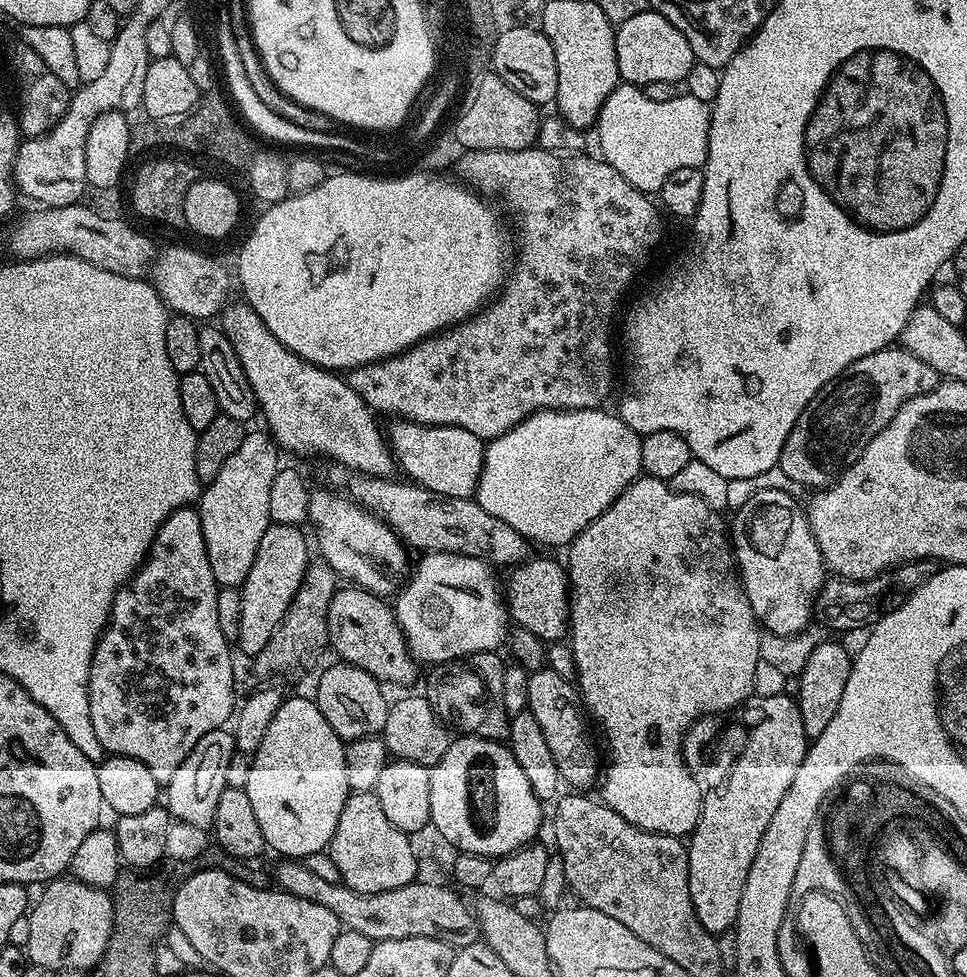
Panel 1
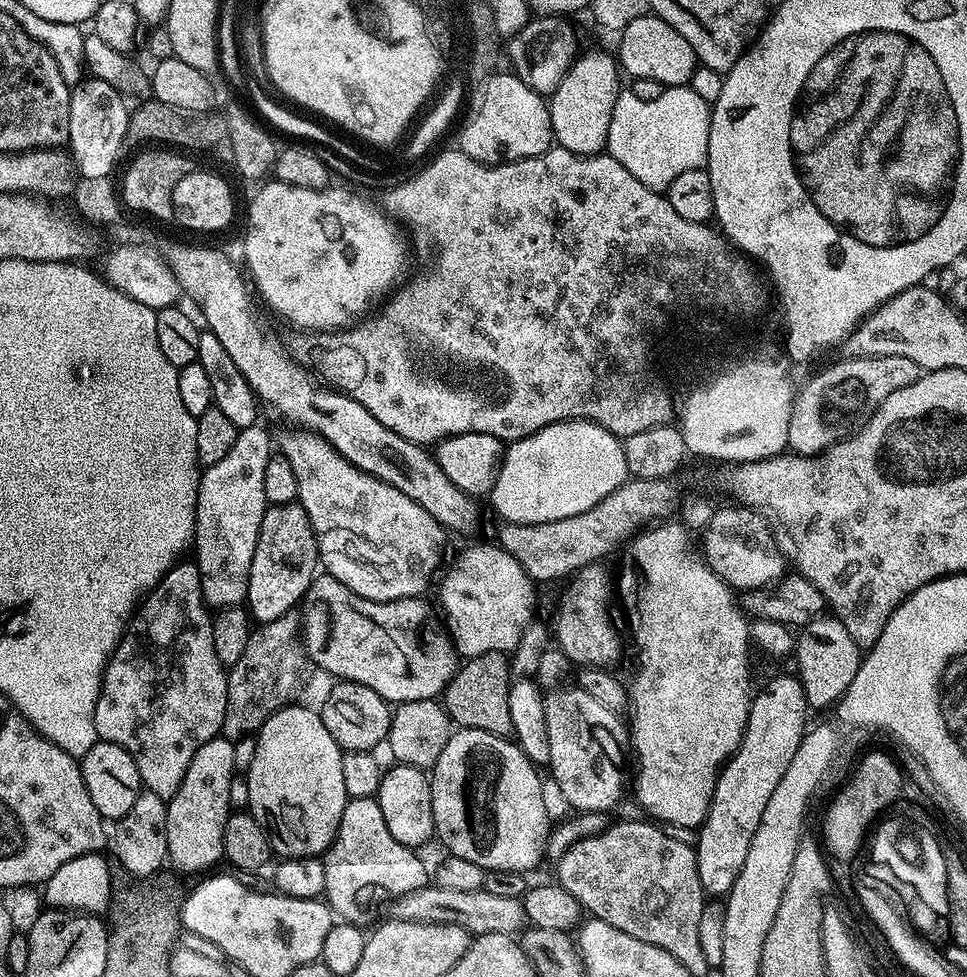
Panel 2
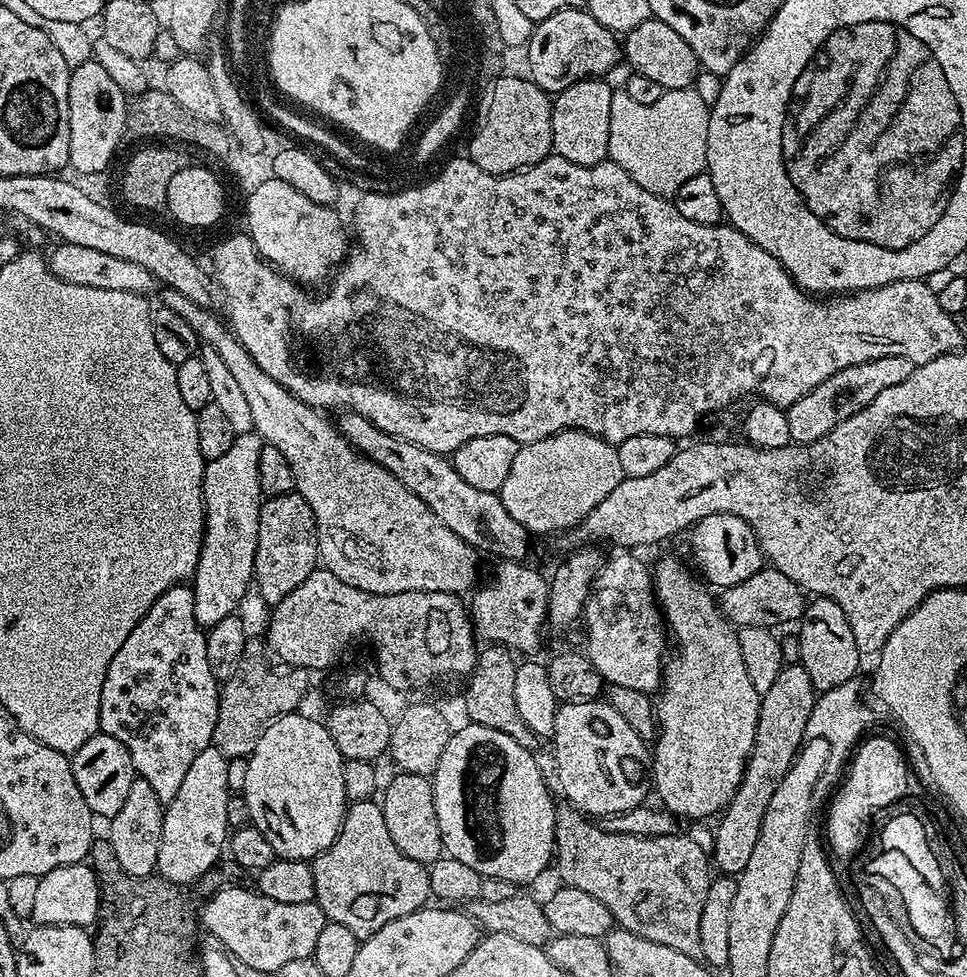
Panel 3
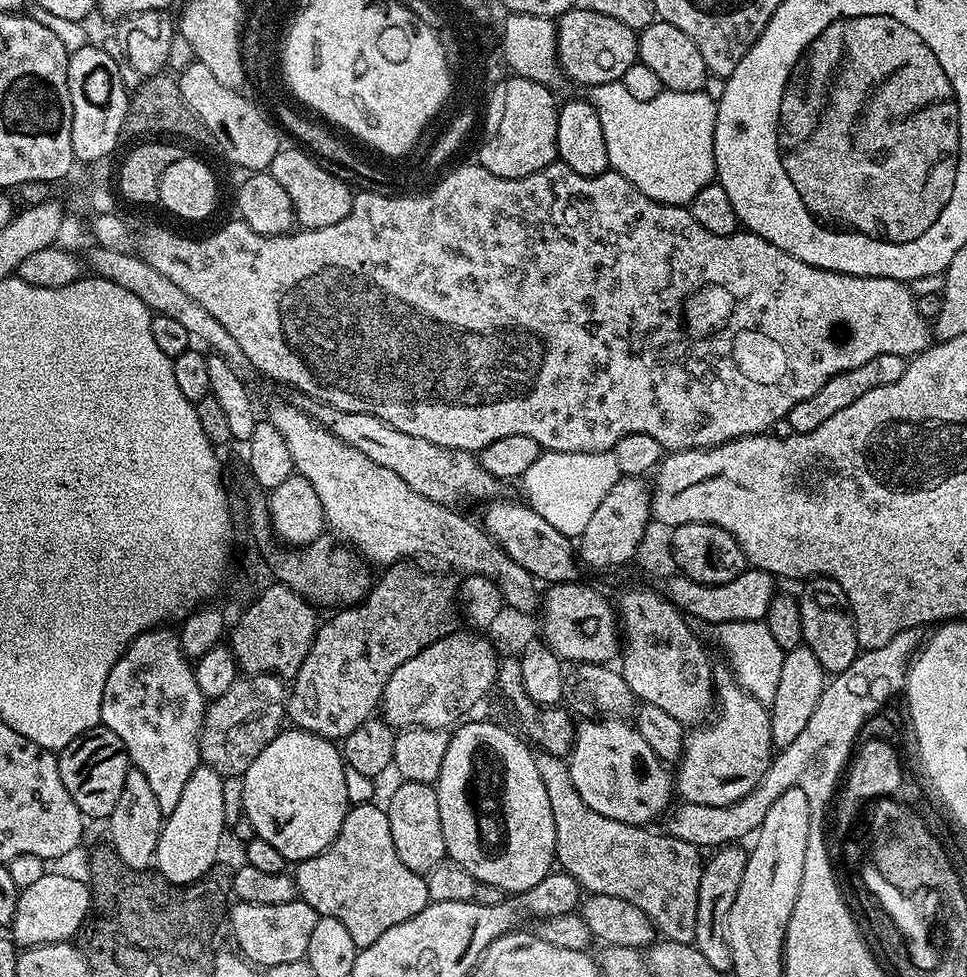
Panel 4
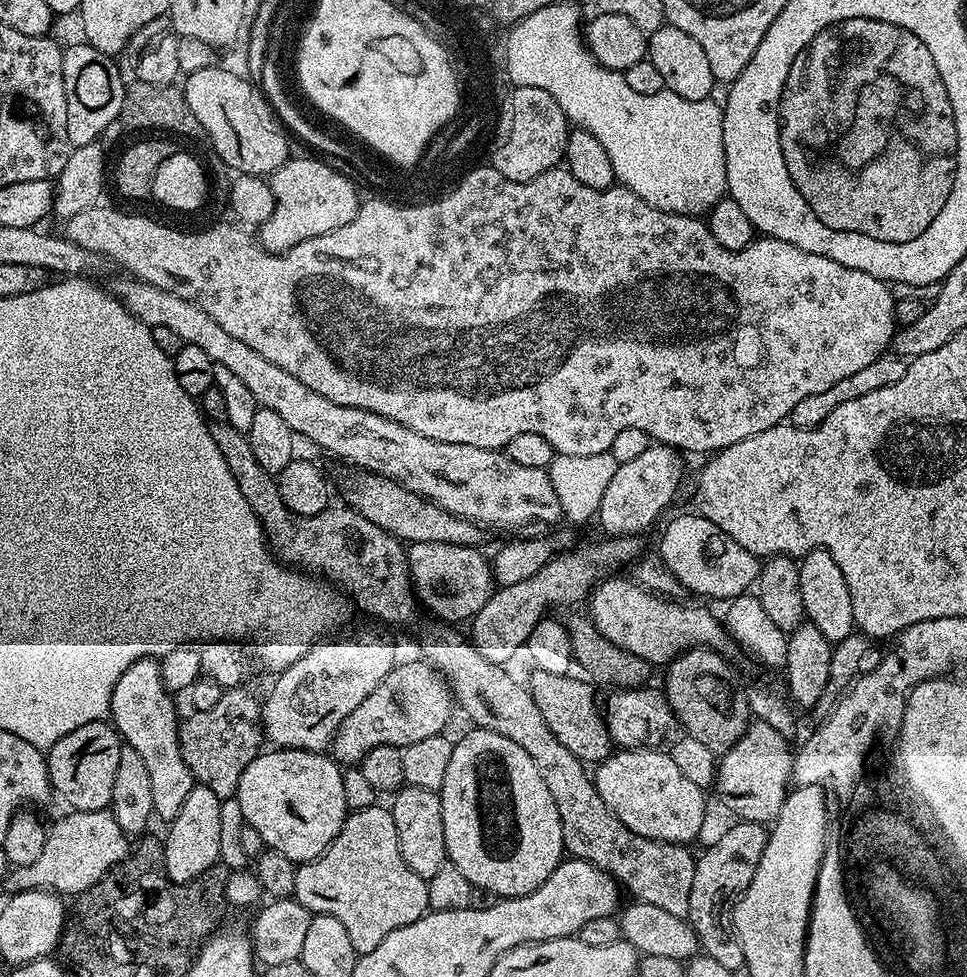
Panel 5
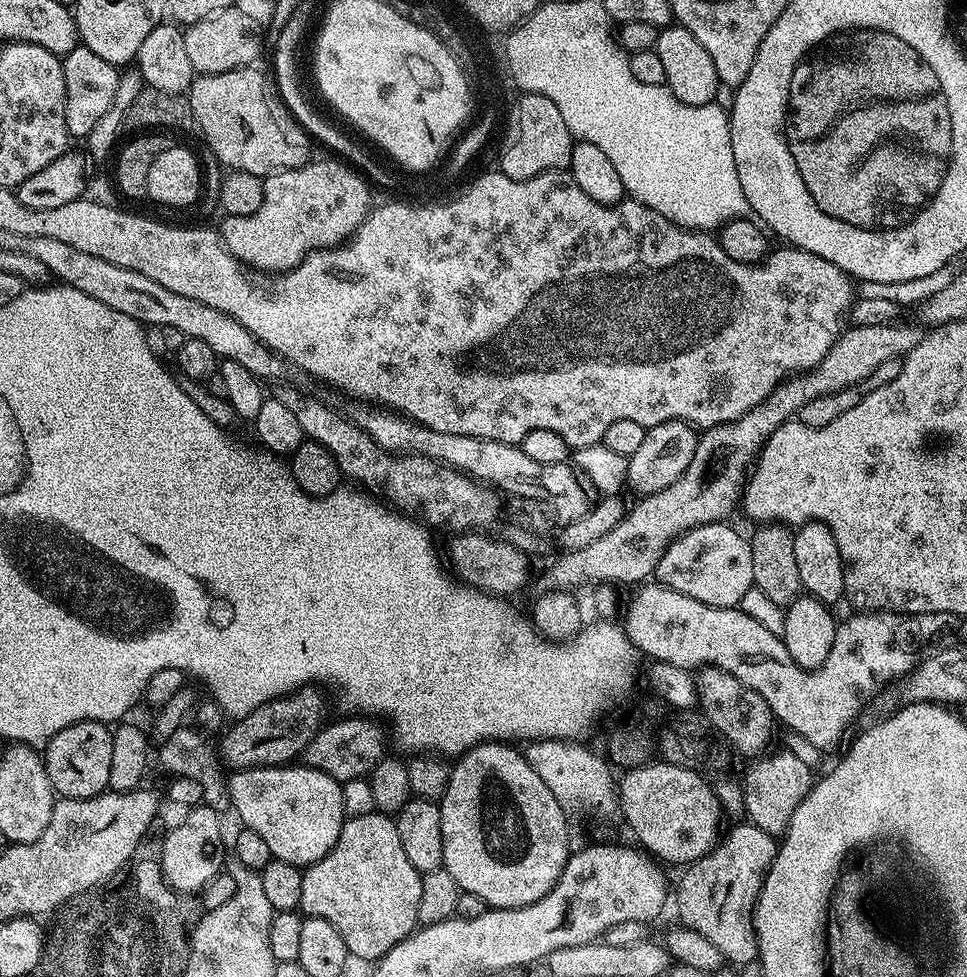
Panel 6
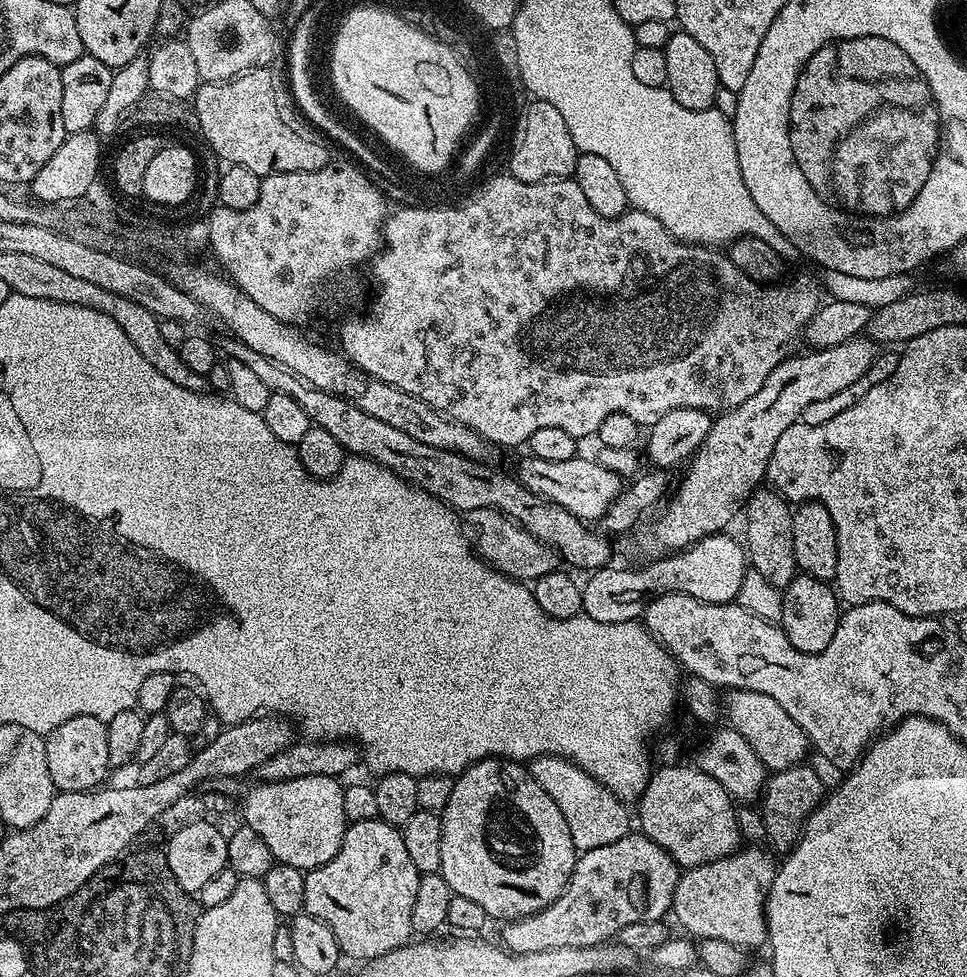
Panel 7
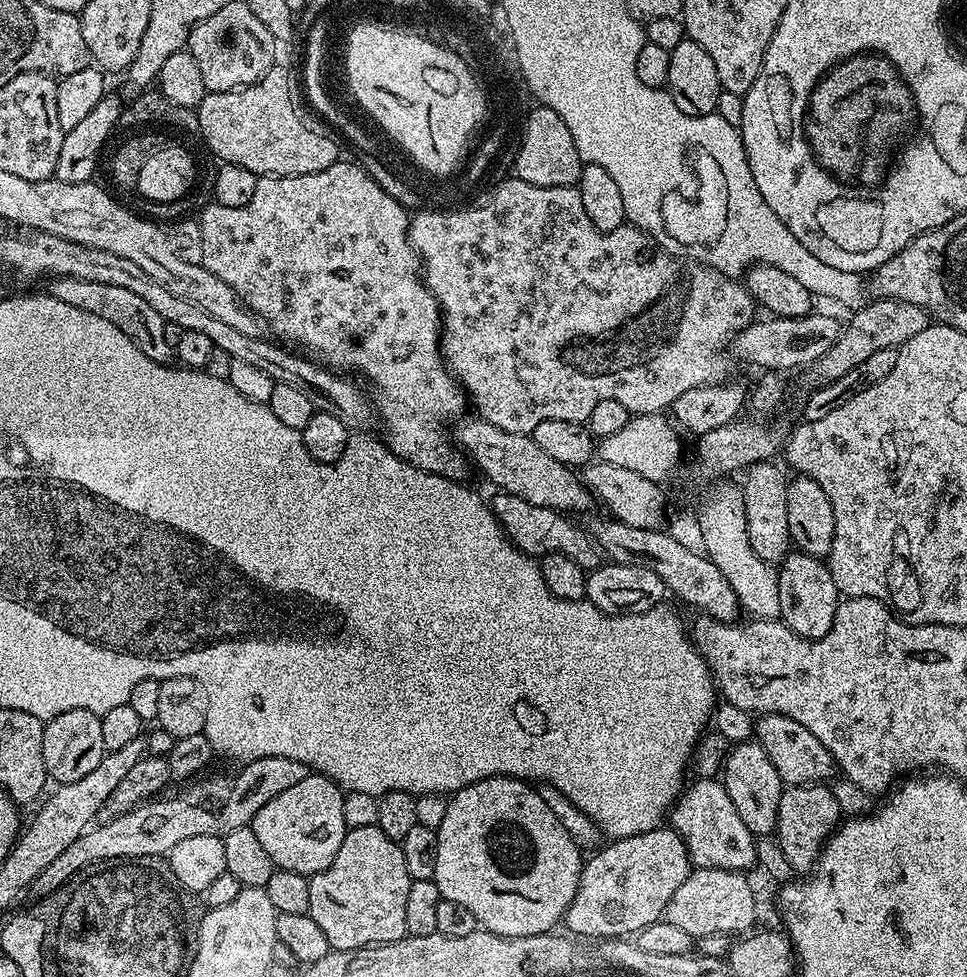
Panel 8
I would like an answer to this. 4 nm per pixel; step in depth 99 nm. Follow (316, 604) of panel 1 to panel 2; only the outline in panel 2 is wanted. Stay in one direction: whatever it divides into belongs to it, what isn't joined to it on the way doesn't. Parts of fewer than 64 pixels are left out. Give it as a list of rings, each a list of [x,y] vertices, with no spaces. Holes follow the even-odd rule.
[[[299,611],[287,612],[282,618],[249,631],[242,658],[227,669],[228,697],[223,735],[235,742],[244,735],[255,733],[279,708],[289,707],[295,701],[292,699],[307,686],[311,672],[314,672],[314,665],[302,639]]]

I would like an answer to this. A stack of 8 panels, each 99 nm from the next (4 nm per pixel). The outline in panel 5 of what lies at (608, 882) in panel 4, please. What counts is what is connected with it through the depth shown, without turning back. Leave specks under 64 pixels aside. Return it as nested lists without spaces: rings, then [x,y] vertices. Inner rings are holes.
[[[432,622],[432,625],[424,632],[424,652],[429,661],[434,665],[437,672],[448,681],[455,703],[469,716],[475,727],[482,730],[494,730],[494,734],[502,734],[502,738],[510,738],[510,742],[522,746],[526,754],[538,766],[538,774],[550,789],[550,795],[554,797],[554,806],[558,806],[558,818],[562,818],[562,838],[564,839],[564,851],[569,857],[585,860],[594,866],[608,872],[616,883],[621,885],[629,897],[635,898],[641,904],[658,906],[666,910],[666,914],[674,914],[681,918],[687,917],[690,910],[690,886],[694,886],[694,870],[696,869],[697,857],[692,856],[692,848],[682,844],[662,844],[657,840],[635,836],[626,825],[618,819],[602,802],[602,798],[596,793],[593,777],[584,761],[579,760],[574,754],[562,746],[561,742],[550,732],[546,720],[538,710],[527,687],[520,684],[507,671],[507,667],[491,664],[472,643],[460,632],[455,632],[455,627],[444,622]]]

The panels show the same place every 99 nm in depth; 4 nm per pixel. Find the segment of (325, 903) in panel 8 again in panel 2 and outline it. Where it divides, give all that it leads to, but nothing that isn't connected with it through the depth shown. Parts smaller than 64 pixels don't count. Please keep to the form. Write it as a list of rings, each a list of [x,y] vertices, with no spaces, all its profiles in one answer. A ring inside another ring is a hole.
[[[373,797],[351,798],[347,806],[342,810],[340,825],[336,831],[336,837],[328,851],[323,853],[324,869],[326,870],[326,882],[324,883],[323,899],[329,908],[341,921],[360,922],[363,916],[371,908],[379,904],[387,905],[400,896],[410,894],[414,890],[425,887],[430,880],[430,872],[424,869],[424,864],[419,860],[417,853],[411,848],[402,846],[390,834],[386,826],[386,818],[382,818],[382,806]]]

